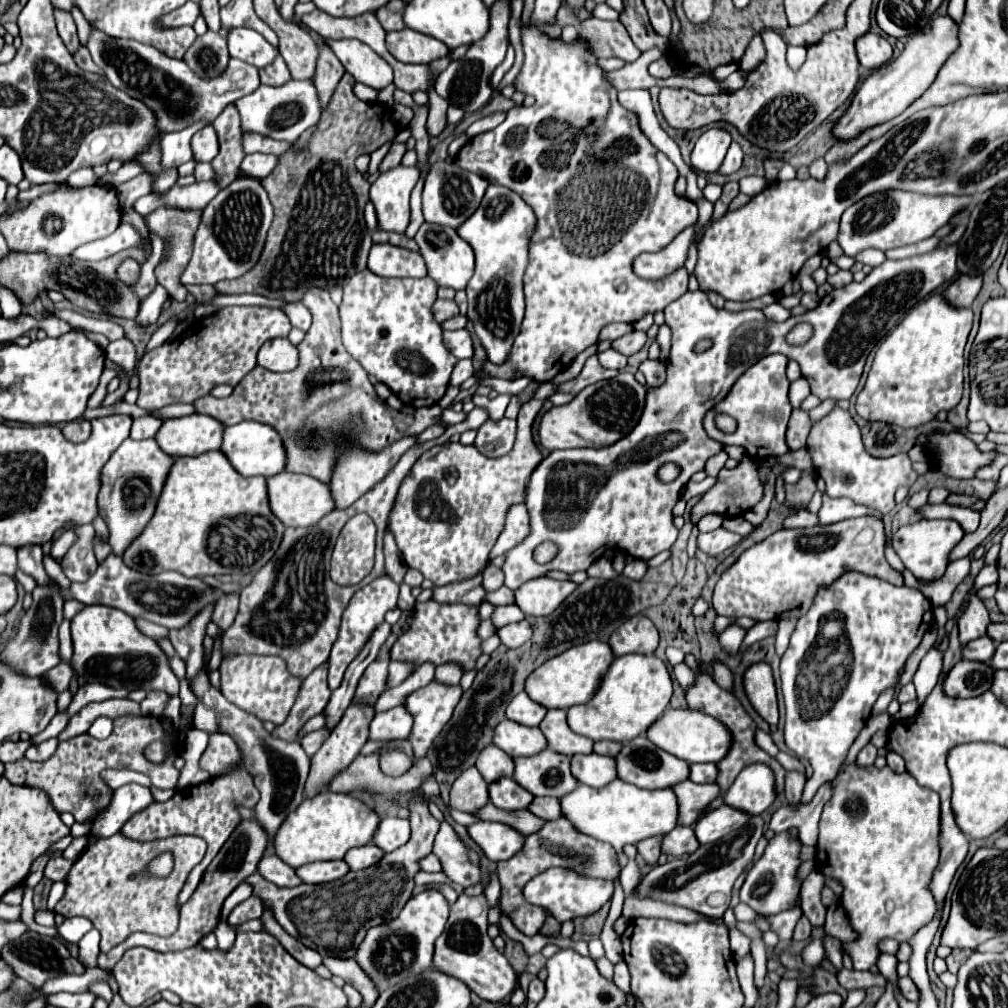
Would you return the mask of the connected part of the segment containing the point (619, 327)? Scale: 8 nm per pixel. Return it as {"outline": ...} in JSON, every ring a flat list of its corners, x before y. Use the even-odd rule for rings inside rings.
{"outline":[[610,323,606,325,602,331,600,331,600,337,598,337,598,343,600,341,614,341,626,333,630,333,634,327,628,325,628,323]]}

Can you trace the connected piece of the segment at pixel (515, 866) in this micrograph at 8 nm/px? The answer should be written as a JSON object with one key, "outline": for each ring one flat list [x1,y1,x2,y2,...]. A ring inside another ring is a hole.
{"outline":[[564,817,546,821,540,827,540,831,536,831,532,835,526,835,524,847,512,859,498,863,498,877,500,877,500,883,502,883,500,907,510,917,514,927,520,933,524,933,526,937,534,937,542,929,548,913,546,913,544,907,528,903,522,897,522,889,532,877,540,875,542,871,546,871,550,867,572,869,572,871,576,871,576,873,580,873,584,877,594,877,594,879,610,879,612,881,612,879,620,877,618,853,610,843,596,841,596,839,592,839,588,835,580,835,578,831,574,831,574,827]]}

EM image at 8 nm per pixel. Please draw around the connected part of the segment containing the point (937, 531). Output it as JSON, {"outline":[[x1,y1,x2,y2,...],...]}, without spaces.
{"outline":[[920,519,916,523,900,527,892,537,892,547,902,559,904,567,920,581,936,581,948,567,948,551,964,537,962,527,950,519]]}

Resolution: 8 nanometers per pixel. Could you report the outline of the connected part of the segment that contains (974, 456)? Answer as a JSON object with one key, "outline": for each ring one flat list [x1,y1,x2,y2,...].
{"outline":[[952,431,930,435,928,455,932,457,930,461,934,461,938,471,942,471,944,475,954,479,970,479,974,477,976,469,988,465,996,453,982,453,968,437]]}

